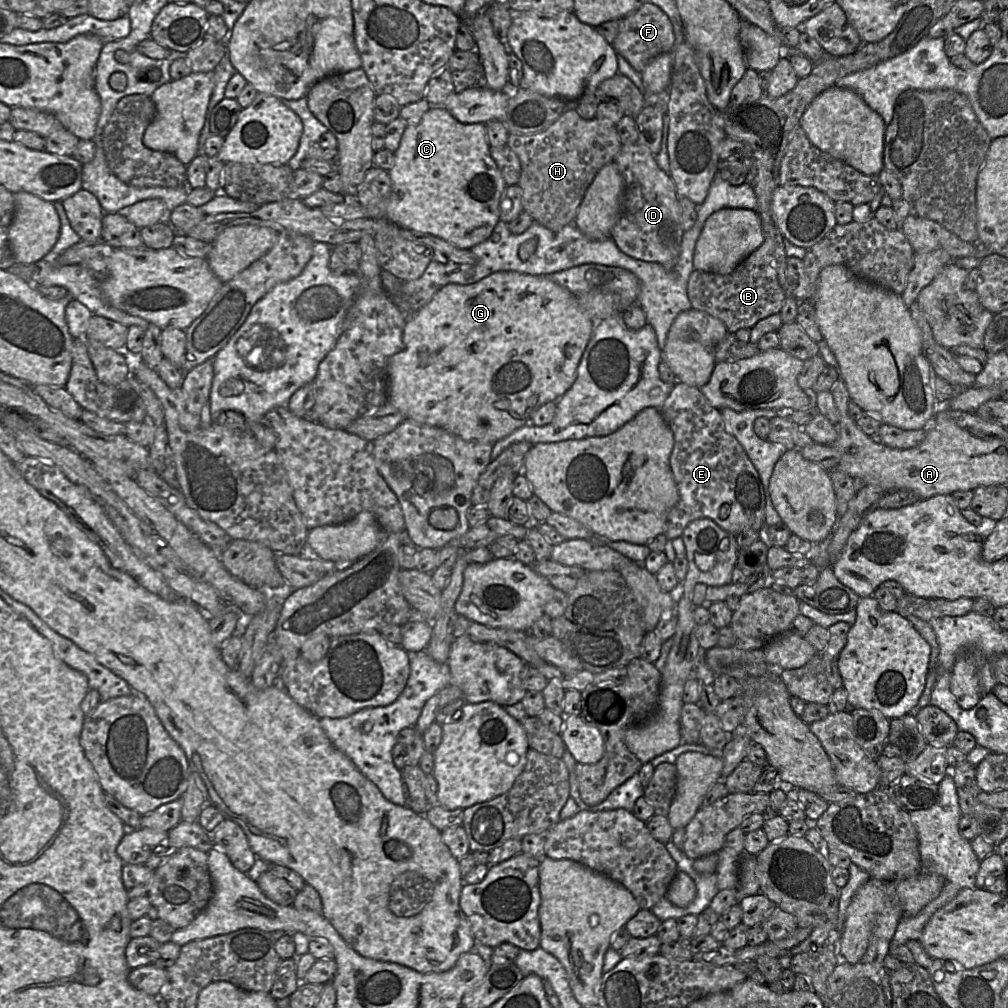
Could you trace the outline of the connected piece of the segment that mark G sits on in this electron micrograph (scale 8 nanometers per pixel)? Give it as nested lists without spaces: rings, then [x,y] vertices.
[[[514,271],[494,272],[469,285],[447,284],[441,287],[431,301],[412,313],[403,330],[404,348],[391,356],[386,365],[388,403],[397,408],[406,420],[443,428],[466,441],[494,445],[516,429],[530,423],[531,415],[544,403],[554,402],[571,388],[577,367],[592,336],[595,323],[580,307],[576,295],[546,276]]]

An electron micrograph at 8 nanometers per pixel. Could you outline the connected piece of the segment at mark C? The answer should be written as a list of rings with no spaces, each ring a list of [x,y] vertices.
[[[432,105],[417,125],[407,125],[394,153],[395,163],[389,176],[392,191],[386,218],[411,231],[437,236],[460,249],[471,249],[487,240],[499,218],[499,205],[507,184],[490,155],[484,123],[459,122],[444,105]]]

